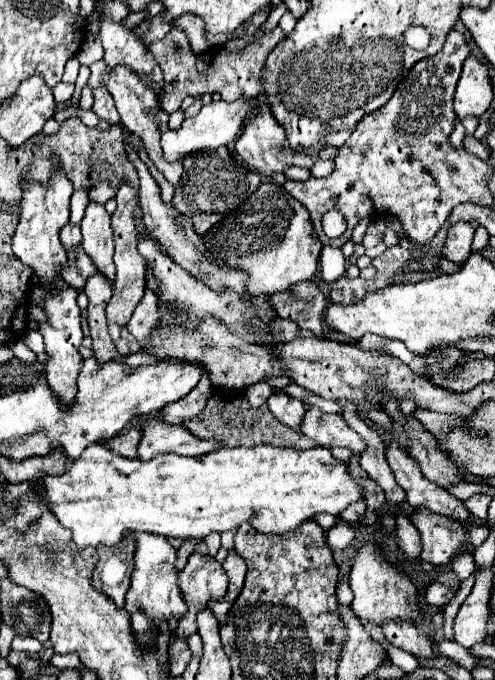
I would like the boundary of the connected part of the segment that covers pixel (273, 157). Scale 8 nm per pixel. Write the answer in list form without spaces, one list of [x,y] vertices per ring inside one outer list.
[[[261,104],[259,112],[247,122],[243,134],[239,136],[239,140],[235,144],[235,150],[251,170],[257,170],[263,176],[285,172],[289,166],[313,168],[313,164],[317,162],[317,156],[305,156],[305,154],[299,154],[299,152],[289,148],[287,138],[285,138],[285,130],[281,128],[281,124],[277,124],[275,116],[271,114],[269,104]]]

